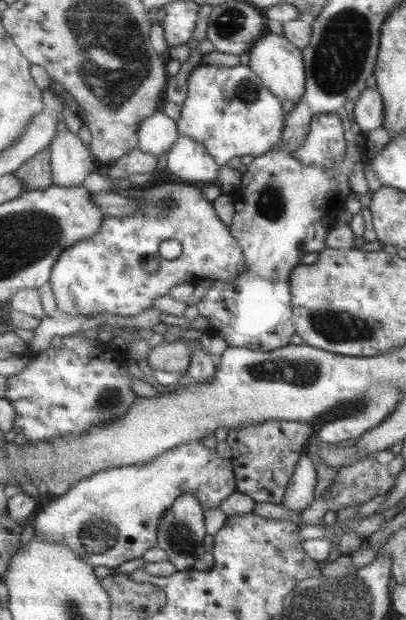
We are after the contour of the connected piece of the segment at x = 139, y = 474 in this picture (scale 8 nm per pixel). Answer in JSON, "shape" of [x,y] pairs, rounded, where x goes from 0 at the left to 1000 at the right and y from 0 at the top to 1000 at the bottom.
{"shape":[[[473,713],[470,716],[448,716],[436,723],[424,723],[352,748],[330,748],[328,752],[281,752],[278,755],[261,755],[259,758],[241,758],[222,765],[214,771],[192,774],[160,797],[135,802],[135,806],[116,810],[116,813],[96,813],[111,816],[101,823],[86,824],[86,832],[71,839],[81,845],[84,868],[108,868],[121,874],[133,874],[145,881],[163,881],[180,889],[185,898],[209,905],[224,915],[254,913],[264,918],[293,916],[293,913],[310,906],[313,902],[342,900],[365,884],[384,881],[384,855],[392,834],[401,824],[426,810],[426,805],[448,794],[466,792],[493,810],[500,823],[507,819],[537,818],[539,811],[562,802],[571,794],[581,792],[579,773],[574,771],[574,760],[569,758],[569,747],[564,739],[539,739],[530,726],[505,723],[493,713]]]}

